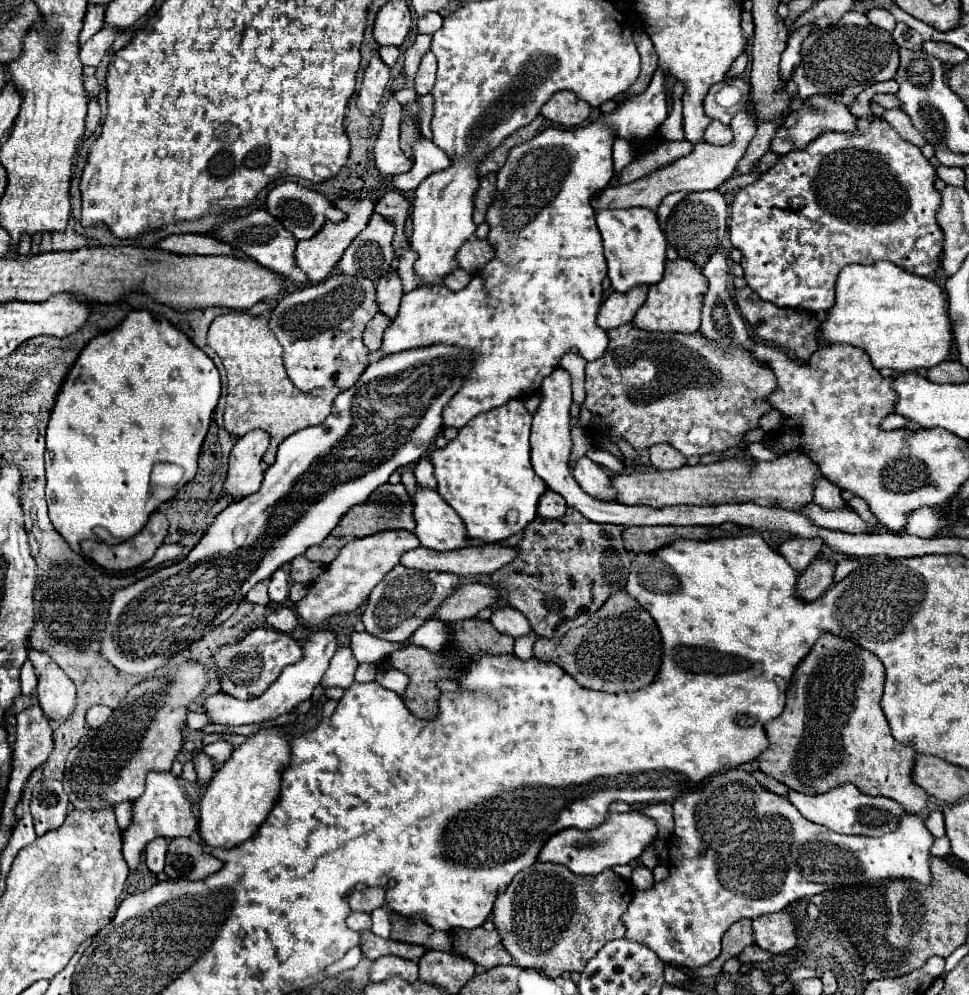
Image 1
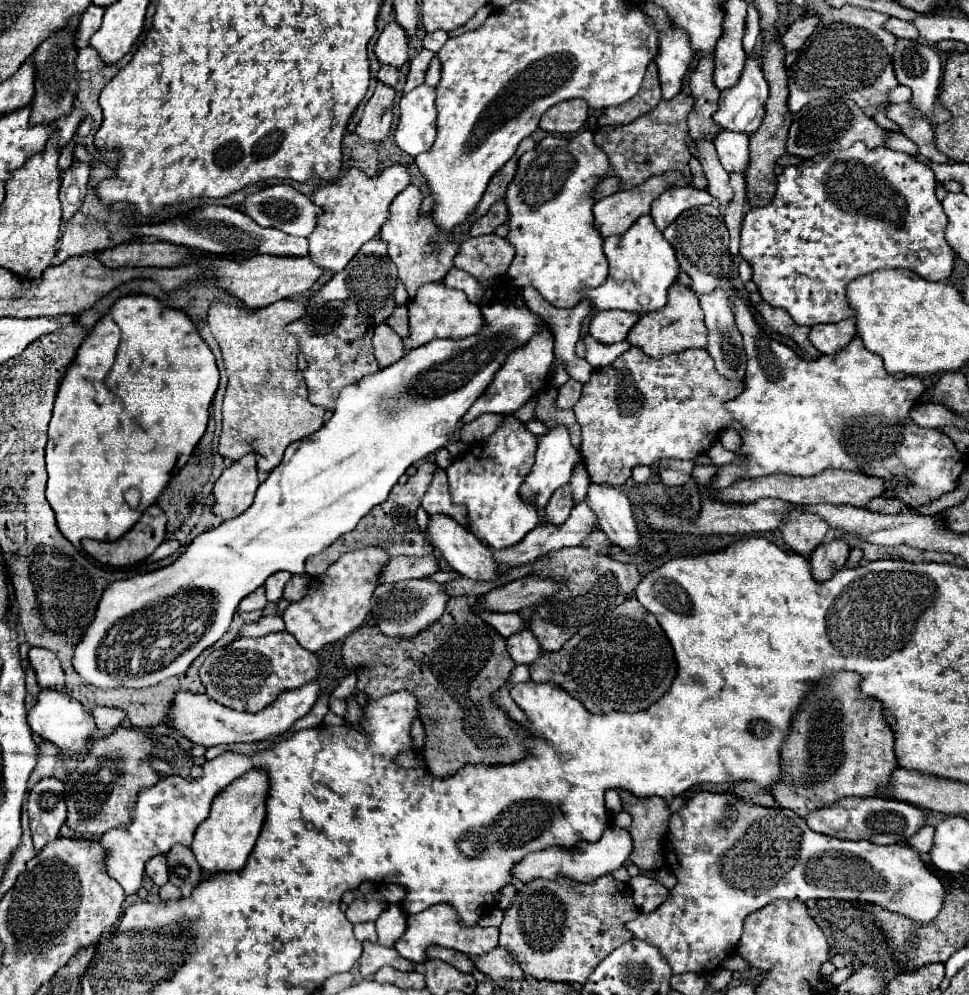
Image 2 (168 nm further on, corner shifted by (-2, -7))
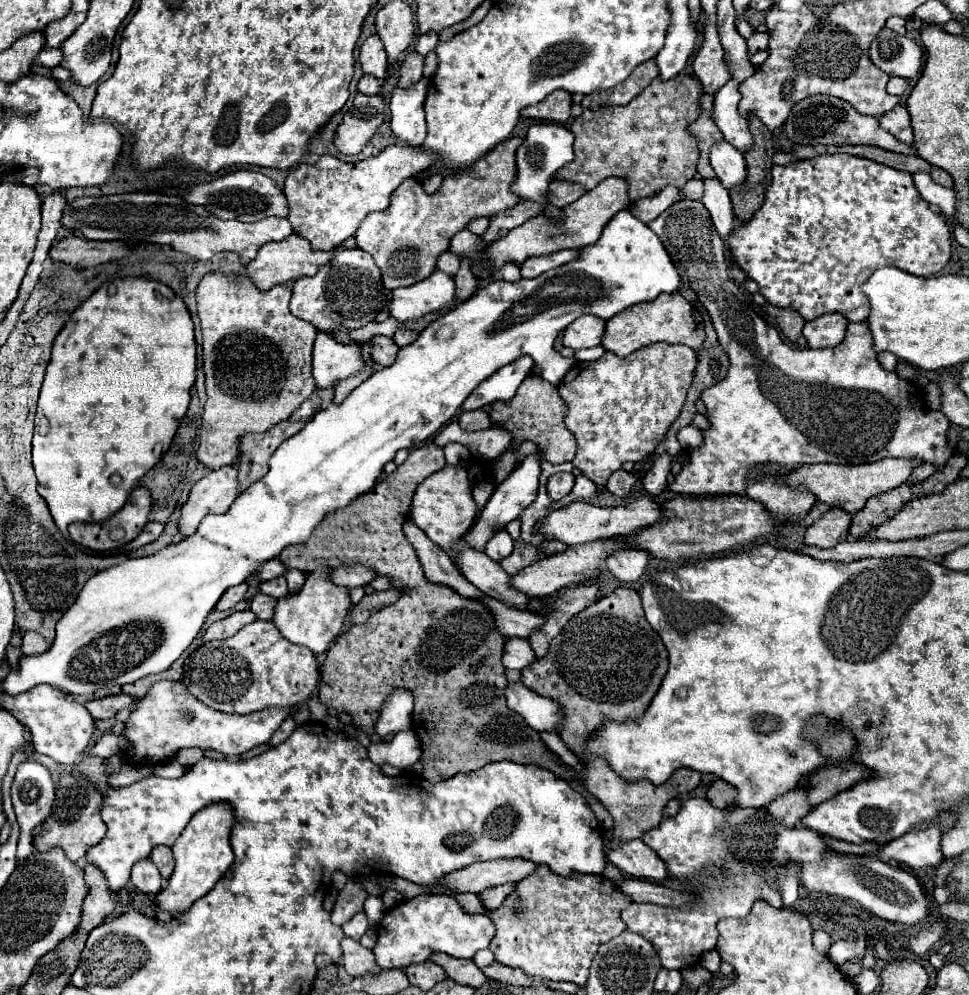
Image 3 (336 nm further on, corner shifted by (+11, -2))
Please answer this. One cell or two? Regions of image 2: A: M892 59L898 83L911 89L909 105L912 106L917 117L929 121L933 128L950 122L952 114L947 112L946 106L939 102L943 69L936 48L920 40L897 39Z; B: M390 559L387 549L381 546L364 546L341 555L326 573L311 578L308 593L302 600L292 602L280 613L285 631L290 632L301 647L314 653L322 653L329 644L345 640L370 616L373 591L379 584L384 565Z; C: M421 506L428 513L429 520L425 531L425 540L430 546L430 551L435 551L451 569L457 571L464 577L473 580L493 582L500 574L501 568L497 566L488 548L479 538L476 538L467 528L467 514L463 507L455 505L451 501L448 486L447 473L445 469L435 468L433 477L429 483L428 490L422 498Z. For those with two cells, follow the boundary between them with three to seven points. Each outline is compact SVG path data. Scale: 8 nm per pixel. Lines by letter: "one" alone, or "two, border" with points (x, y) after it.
A: one
B: one
C: two, border (429, 516), (435, 512), (442, 512), (466, 526)

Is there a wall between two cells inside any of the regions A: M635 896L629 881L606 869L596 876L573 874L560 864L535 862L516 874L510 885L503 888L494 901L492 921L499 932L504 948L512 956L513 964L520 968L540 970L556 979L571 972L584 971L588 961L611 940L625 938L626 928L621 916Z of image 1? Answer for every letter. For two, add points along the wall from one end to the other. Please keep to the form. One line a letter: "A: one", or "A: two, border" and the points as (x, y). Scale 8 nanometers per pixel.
A: one

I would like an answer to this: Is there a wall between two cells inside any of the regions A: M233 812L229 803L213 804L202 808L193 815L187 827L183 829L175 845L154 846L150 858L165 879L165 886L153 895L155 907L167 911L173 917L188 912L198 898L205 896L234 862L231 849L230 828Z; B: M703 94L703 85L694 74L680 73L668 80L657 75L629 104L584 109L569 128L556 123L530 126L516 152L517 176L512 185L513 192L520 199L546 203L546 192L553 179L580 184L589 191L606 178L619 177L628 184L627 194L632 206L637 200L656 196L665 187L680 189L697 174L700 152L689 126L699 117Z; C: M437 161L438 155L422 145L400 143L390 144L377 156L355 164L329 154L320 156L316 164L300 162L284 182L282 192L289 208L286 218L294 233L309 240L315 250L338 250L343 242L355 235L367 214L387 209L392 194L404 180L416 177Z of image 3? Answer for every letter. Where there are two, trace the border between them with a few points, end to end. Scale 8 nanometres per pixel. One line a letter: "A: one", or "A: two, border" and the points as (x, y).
A: two, border (171, 847), (170, 851), (174, 860), (174, 867), (170, 876), (165, 880)
B: two, border (568, 128), (573, 135), (573, 156), (571, 160), (565, 163), (553, 175), (554, 178)
C: one

